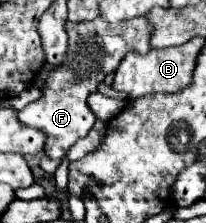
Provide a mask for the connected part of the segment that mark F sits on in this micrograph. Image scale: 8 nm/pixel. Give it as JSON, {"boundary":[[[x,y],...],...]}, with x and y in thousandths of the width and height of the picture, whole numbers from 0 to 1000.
{"boundary":[[[495,76],[398,103],[320,94],[330,148],[330,238],[301,291],[252,300],[243,336],[214,363],[204,435],[136,462],[97,507],[87,534],[136,561],[175,570],[223,596],[223,659],[214,686],[252,713],[301,713],[330,668],[398,614],[427,605],[447,561],[466,552],[466,516],[427,480],[427,426],[476,408],[476,372],[505,363],[524,327],[553,327],[621,229],[718,238],[728,166],[748,121],[718,103],[709,76],[650,76],[621,94],[524,103]]]}

